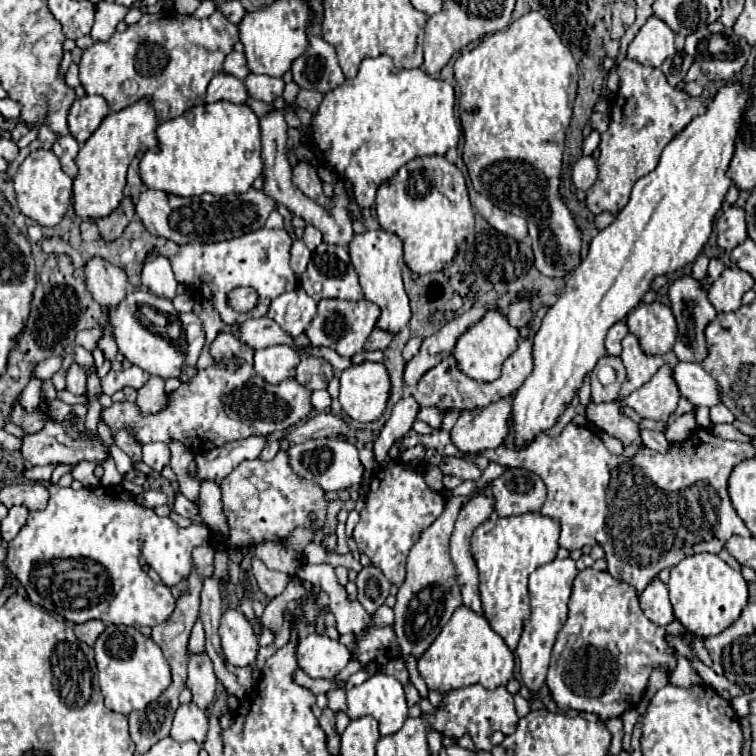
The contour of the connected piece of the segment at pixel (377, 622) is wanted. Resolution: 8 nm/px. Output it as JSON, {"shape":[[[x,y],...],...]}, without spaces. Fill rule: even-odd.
{"shape":[[[382,605],[376,615],[374,615],[374,627],[382,629],[382,627],[394,627],[394,611],[386,605]]]}

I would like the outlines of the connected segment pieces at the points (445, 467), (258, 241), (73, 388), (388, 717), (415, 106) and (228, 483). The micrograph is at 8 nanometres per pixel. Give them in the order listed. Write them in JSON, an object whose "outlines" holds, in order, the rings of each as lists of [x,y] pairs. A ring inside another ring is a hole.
{"outlines":[[[[444,457],[444,461],[440,463],[440,469],[444,475],[456,475],[462,481],[480,479],[480,475],[482,475],[482,469],[476,463],[460,459],[460,457]]],[[[258,229],[236,237],[232,241],[222,241],[216,245],[176,245],[166,241],[160,247],[160,255],[166,255],[172,261],[172,269],[178,281],[186,281],[192,289],[204,295],[220,313],[222,321],[232,325],[252,317],[262,317],[272,299],[284,291],[296,289],[296,277],[290,269],[290,249],[292,237],[286,229]],[[234,287],[252,287],[258,293],[258,305],[246,313],[238,313],[228,305],[228,293]]],[[[74,363],[70,365],[68,369],[68,375],[66,375],[66,389],[74,395],[82,395],[86,391],[86,373]]],[[[374,675],[362,685],[354,685],[346,691],[348,695],[348,717],[372,715],[380,723],[380,735],[396,733],[406,717],[408,705],[402,685],[388,675]]],[[[388,55],[364,59],[354,79],[328,91],[310,125],[288,129],[286,147],[292,151],[302,135],[312,137],[324,165],[332,167],[354,189],[360,207],[370,209],[380,185],[388,183],[408,161],[424,155],[446,155],[460,141],[454,115],[454,87],[426,75],[422,69],[398,69]]],[[[278,451],[272,461],[242,461],[228,477],[220,483],[224,513],[230,523],[230,537],[224,541],[228,547],[244,547],[256,545],[260,541],[282,541],[294,527],[320,527],[324,525],[324,509],[326,499],[324,491],[318,485],[296,477],[292,469],[288,469],[286,451]]]]}

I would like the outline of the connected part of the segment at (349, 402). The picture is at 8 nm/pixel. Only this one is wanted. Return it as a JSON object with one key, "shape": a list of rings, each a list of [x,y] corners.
{"shape":[[[364,361],[340,375],[340,405],[344,413],[360,423],[378,421],[390,399],[392,383],[384,363]]]}

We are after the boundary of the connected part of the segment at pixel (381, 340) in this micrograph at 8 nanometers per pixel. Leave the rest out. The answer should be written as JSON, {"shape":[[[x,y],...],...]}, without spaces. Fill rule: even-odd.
{"shape":[[[374,329],[372,331],[372,337],[368,337],[368,345],[364,349],[386,349],[390,343],[392,343],[394,335],[384,331],[384,329]]]}

